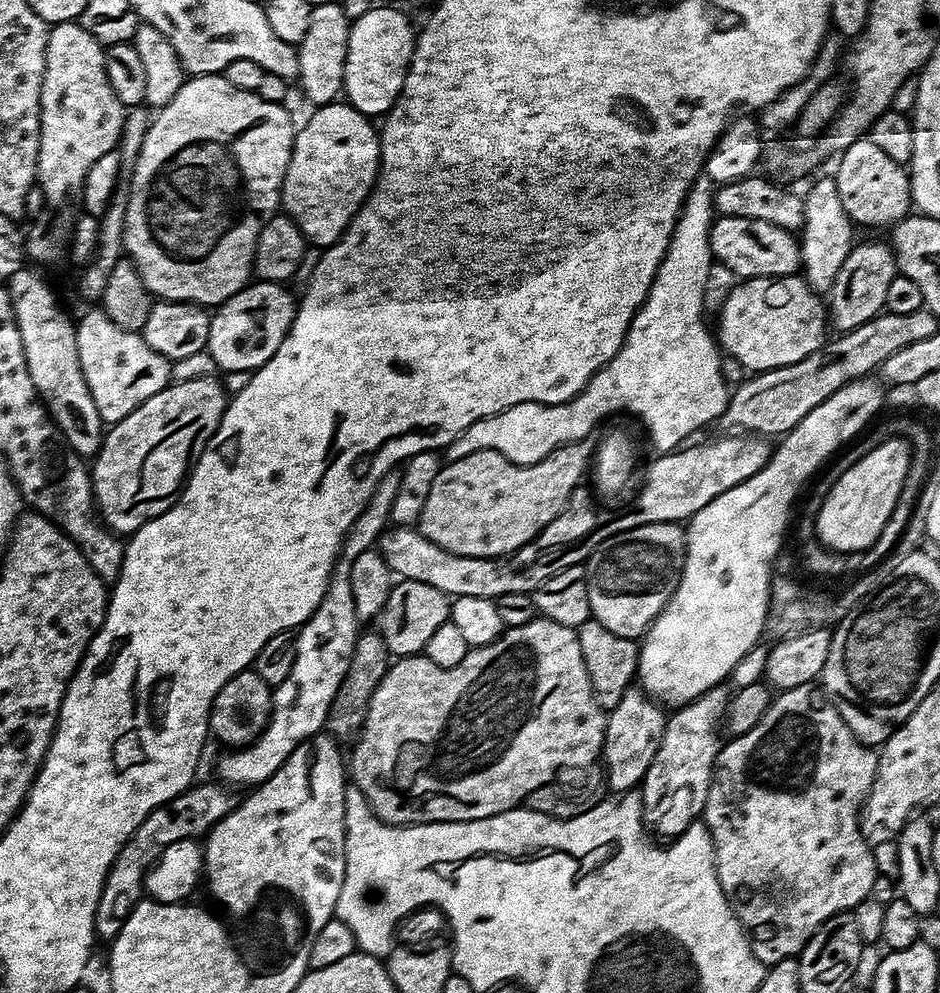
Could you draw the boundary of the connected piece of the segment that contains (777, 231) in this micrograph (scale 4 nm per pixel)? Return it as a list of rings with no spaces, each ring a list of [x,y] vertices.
[[[717,215],[712,221],[708,237],[715,263],[740,276],[736,278],[794,276],[801,271],[800,241],[782,226],[754,218]]]

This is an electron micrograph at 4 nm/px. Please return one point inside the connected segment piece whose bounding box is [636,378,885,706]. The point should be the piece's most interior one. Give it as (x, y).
(716, 615)

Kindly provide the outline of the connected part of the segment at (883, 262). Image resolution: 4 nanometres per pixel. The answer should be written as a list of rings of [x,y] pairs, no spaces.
[[[868,240],[865,244],[856,242],[850,254],[846,254],[846,262],[842,262],[842,270],[838,270],[838,278],[834,278],[832,291],[826,296],[830,324],[837,333],[854,330],[885,311],[886,290],[890,290],[890,282],[894,282],[898,269],[895,251],[884,244],[876,240]]]

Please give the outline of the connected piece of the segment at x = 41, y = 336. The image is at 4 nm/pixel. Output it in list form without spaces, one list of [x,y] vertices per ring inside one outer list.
[[[16,272],[7,281],[6,287],[18,322],[18,334],[22,334],[26,370],[30,370],[30,378],[34,378],[34,386],[45,410],[60,427],[64,440],[80,457],[95,457],[104,440],[106,425],[98,414],[98,406],[94,406],[94,398],[86,386],[82,362],[78,362],[74,320],[60,309],[51,286],[36,272]]]

